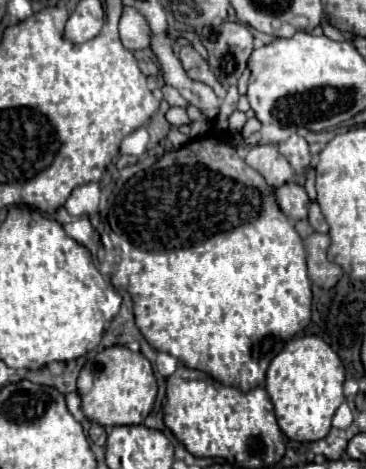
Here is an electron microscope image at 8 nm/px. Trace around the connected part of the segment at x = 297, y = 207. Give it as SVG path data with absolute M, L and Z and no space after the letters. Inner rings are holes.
M286 183L276 189L276 203L288 219L300 221L300 219L306 219L306 215L308 215L310 199L308 199L304 187L300 187L296 183Z

